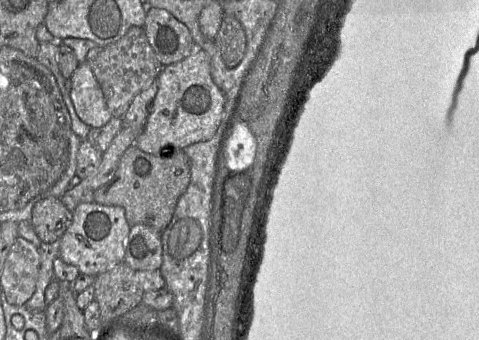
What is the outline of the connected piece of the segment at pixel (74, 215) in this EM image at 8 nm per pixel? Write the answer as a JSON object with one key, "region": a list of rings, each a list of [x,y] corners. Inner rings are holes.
{"region":[[[96,202],[82,203],[71,212],[70,224],[60,240],[59,257],[77,267],[81,274],[97,277],[125,263],[130,228],[124,208]]]}

